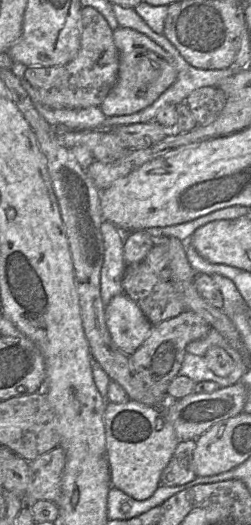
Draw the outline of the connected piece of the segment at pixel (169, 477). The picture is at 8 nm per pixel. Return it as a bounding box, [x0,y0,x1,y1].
[161,440,197,487]

